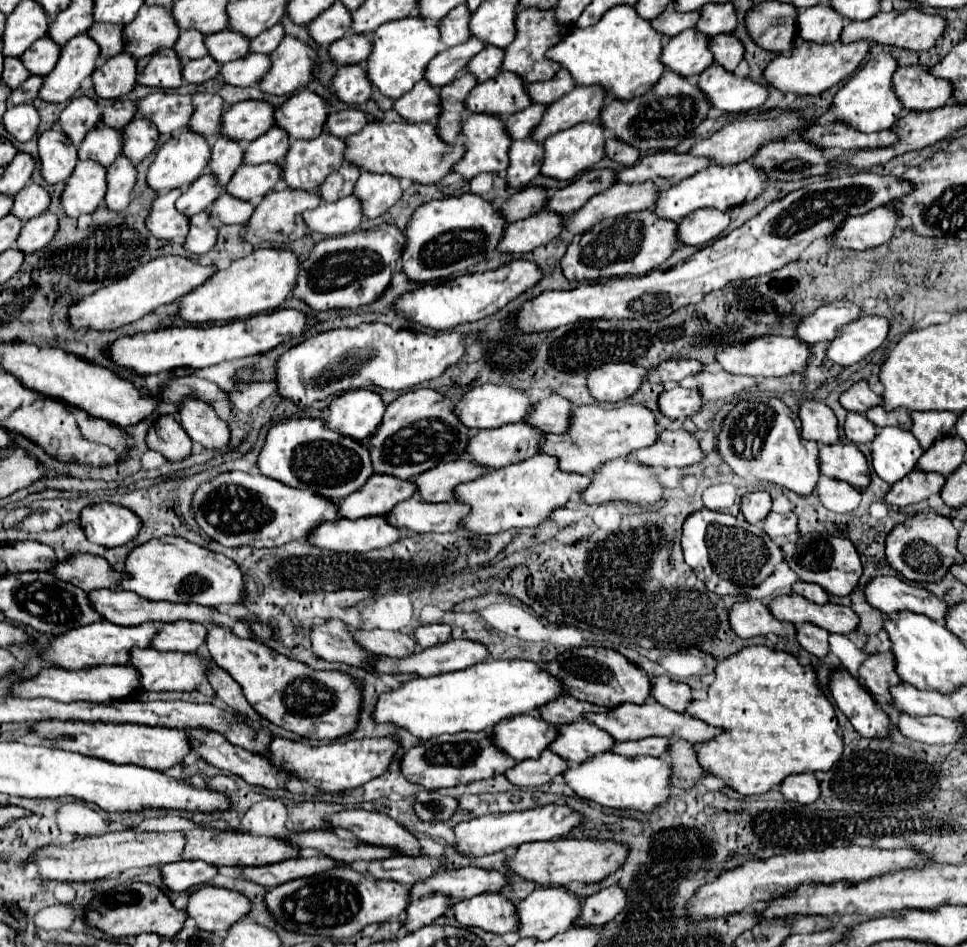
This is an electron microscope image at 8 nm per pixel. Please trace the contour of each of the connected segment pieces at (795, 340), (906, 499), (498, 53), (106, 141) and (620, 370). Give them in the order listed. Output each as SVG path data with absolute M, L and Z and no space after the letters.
M766 336L766 338L754 338L748 344L736 344L726 348L722 354L718 354L718 362L724 370L732 374L744 374L744 376L788 376L788 374L800 374L806 370L810 360L810 346L802 342L798 336Z
M914 470L910 478L904 478L902 482L896 482L890 488L890 492L886 494L886 504L898 508L898 506L910 506L928 500L932 494L940 494L944 482L946 478L942 474Z
M496 46L482 48L466 66L466 72L470 72L476 78L476 84L482 84L498 74L498 66L502 64L502 50Z
M96 126L86 134L78 148L80 160L94 160L102 166L110 166L114 158L122 152L122 136L118 130L110 130L108 126Z
M618 362L606 364L588 374L588 388L600 402L620 402L630 398L646 380L646 368Z

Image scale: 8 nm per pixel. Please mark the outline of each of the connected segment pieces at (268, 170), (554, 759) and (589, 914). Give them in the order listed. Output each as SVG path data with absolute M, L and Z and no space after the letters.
M242 164L228 182L226 192L238 200L256 202L256 198L264 198L264 194L270 192L278 180L278 164Z
M544 750L538 760L522 760L506 772L506 778L518 788L538 788L554 780L554 776L564 774L568 762L558 754Z
M618 886L602 888L600 892L584 900L574 926L596 926L596 928L604 926L614 918L614 914L618 914L618 910L622 910L624 904L626 904L626 894L622 894Z

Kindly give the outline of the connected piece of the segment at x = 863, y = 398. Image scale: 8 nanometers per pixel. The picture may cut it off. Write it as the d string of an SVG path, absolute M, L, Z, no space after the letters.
M856 382L850 390L846 390L842 396L840 396L840 404L850 410L850 412L860 412L864 414L868 408L872 406L880 406L882 404L882 396L876 396L868 382Z

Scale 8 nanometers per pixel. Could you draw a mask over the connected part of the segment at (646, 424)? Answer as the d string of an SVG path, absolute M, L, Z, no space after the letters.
M624 404L618 408L602 406L578 406L574 408L574 420L570 434L548 434L540 452L556 454L562 458L562 470L578 470L578 474L594 474L602 464L614 458L626 458L630 452L652 446L658 440L660 428L652 410L640 404Z

